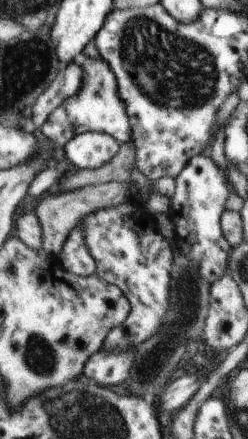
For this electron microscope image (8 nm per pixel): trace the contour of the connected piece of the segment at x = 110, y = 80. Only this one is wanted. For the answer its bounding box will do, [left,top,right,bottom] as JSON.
[36,56,131,150]

